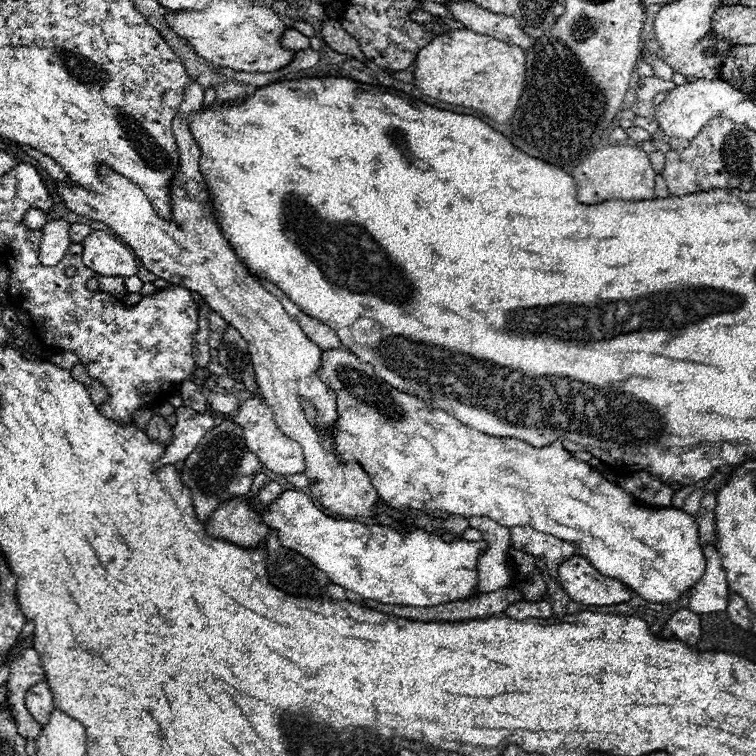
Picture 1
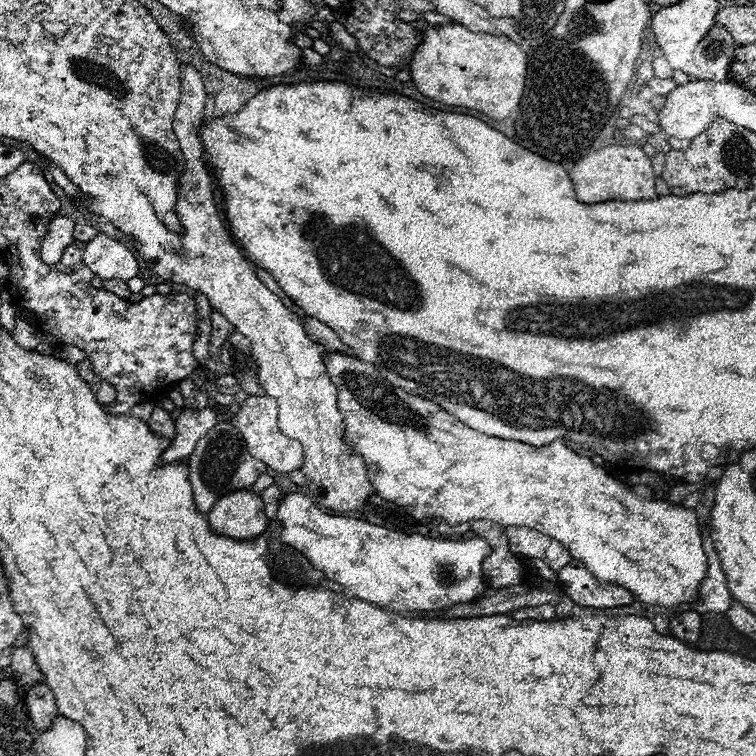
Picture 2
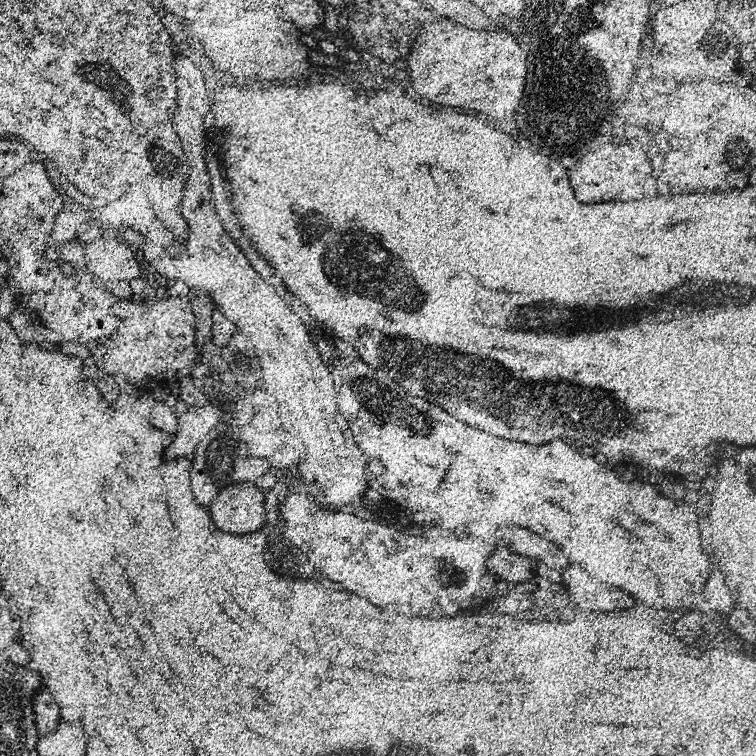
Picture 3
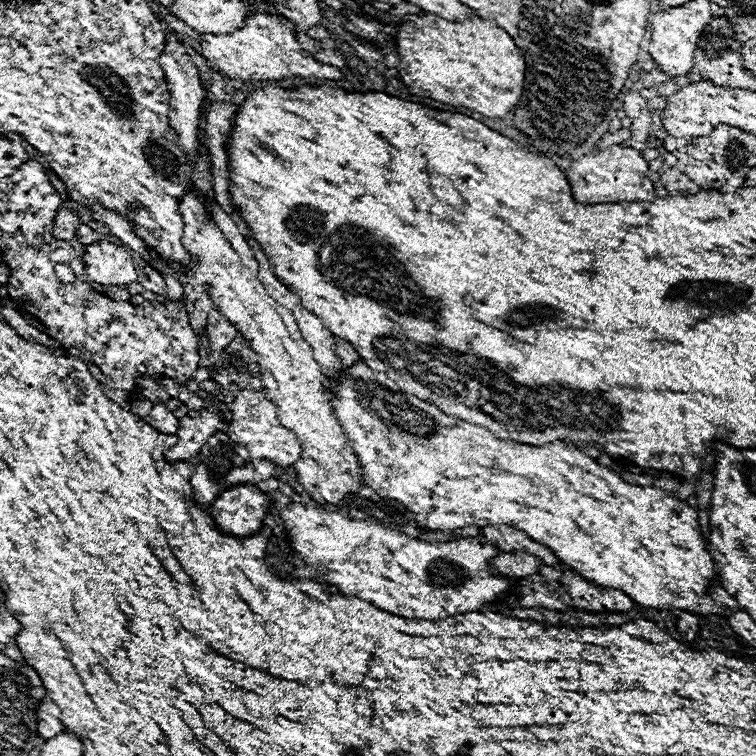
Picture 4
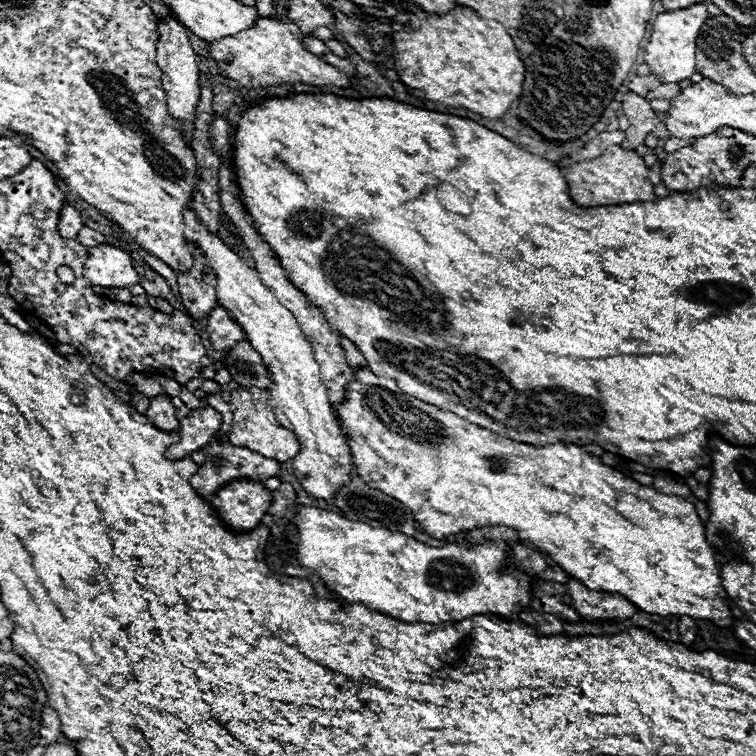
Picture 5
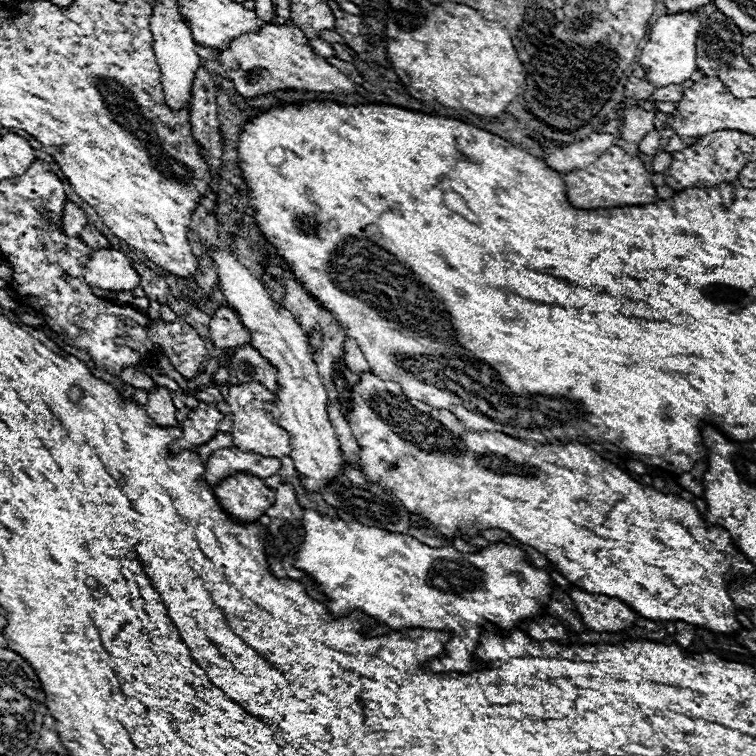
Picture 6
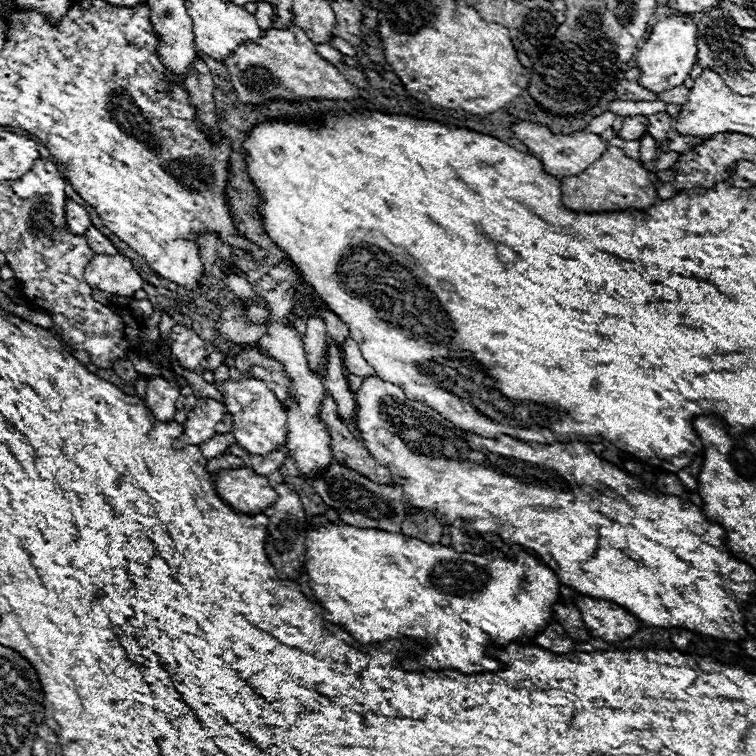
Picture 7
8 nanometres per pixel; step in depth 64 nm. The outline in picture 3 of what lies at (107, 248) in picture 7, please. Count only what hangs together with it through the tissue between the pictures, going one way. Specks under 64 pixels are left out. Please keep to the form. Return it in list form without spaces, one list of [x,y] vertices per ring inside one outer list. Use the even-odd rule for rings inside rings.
[[[80,224],[78,226],[78,230],[76,230],[76,240],[84,240],[84,242],[90,242],[90,240],[94,240],[94,238],[98,238],[98,230],[96,228],[92,228],[92,226],[88,226],[88,224]]]

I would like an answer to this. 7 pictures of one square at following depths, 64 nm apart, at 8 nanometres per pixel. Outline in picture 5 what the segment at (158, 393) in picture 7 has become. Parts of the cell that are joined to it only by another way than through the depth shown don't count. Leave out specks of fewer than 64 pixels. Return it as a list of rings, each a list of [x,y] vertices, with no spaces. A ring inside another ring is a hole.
[[[156,396],[150,398],[150,406],[146,410],[146,418],[160,430],[176,430],[178,428],[178,418],[176,418],[176,408],[172,406],[168,396]]]

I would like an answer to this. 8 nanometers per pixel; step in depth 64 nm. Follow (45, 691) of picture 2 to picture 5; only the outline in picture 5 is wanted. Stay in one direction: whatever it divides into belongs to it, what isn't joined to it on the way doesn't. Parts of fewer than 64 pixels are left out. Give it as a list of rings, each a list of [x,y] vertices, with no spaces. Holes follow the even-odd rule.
[[[50,706],[44,708],[42,712],[42,728],[40,728],[40,744],[42,746],[48,746],[48,744],[54,744],[62,738],[62,732],[60,732],[60,718],[56,714],[56,710],[52,710]]]

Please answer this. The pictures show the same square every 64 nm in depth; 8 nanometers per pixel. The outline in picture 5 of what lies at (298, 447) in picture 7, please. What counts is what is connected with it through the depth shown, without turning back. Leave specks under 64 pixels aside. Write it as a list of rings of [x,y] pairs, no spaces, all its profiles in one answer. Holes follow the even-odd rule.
[[[192,208],[184,214],[186,220],[186,240],[200,248],[208,260],[208,266],[216,274],[216,298],[222,308],[242,326],[248,336],[252,348],[262,356],[266,368],[272,372],[272,386],[270,386],[270,400],[272,412],[280,426],[294,432],[300,450],[294,456],[294,474],[302,488],[310,492],[314,498],[330,500],[336,490],[350,482],[350,474],[354,468],[354,458],[350,448],[340,432],[332,404],[328,400],[326,386],[320,378],[318,362],[314,360],[312,346],[302,334],[294,314],[284,308],[278,298],[262,284],[258,272],[248,268],[238,254],[234,254],[218,236],[210,234],[196,222],[196,214]]]

